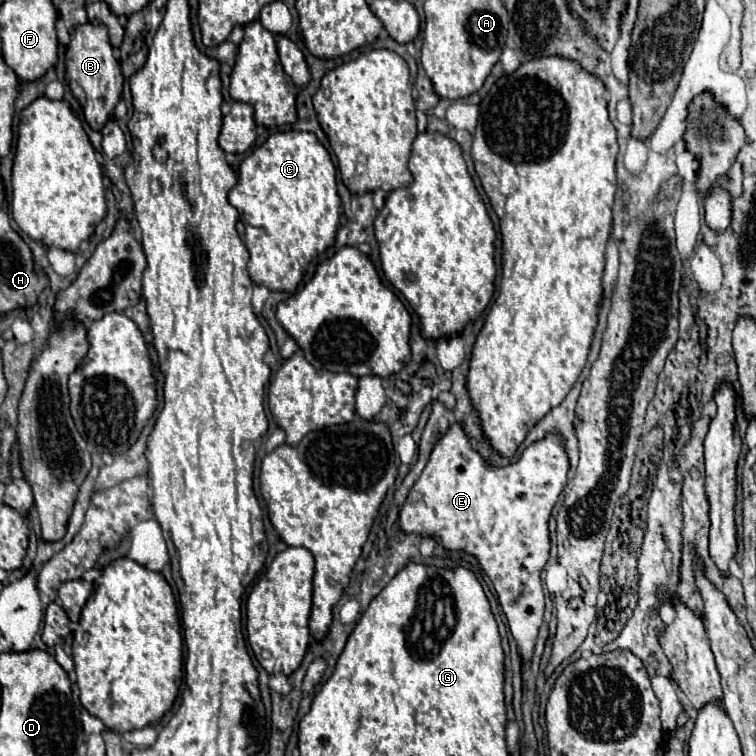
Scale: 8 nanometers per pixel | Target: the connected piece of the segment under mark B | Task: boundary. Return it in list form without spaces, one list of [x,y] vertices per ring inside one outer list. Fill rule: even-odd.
[[[79,25],[71,33],[71,43],[67,47],[67,79],[75,81],[79,87],[85,91],[85,105],[83,105],[83,115],[85,121],[93,131],[101,131],[103,125],[113,117],[115,105],[121,99],[121,89],[123,89],[123,75],[121,67],[113,55],[113,47],[107,37],[105,25]]]

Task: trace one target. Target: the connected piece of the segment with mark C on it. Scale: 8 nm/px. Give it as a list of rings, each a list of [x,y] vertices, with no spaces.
[[[283,131],[271,135],[257,147],[239,167],[239,181],[229,193],[229,203],[239,211],[245,223],[245,245],[249,249],[249,275],[253,283],[265,285],[271,291],[295,291],[303,281],[313,259],[325,253],[333,241],[341,217],[341,197],[337,195],[337,177],[329,151],[313,133]]]

